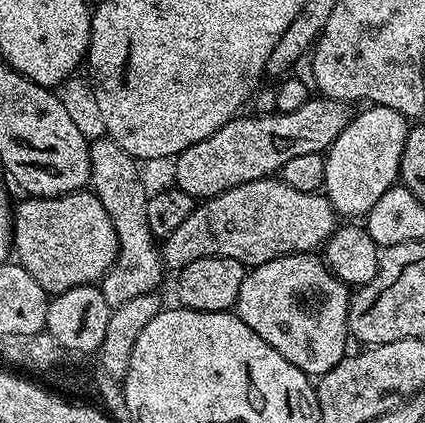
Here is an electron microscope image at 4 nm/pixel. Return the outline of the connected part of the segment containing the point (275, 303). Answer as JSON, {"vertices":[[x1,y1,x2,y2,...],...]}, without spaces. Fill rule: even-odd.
{"vertices":[[314,252,290,253,284,257,275,257,269,263,254,266,244,276,237,302,237,315,246,325,253,327,253,331,257,331,257,335,261,335,261,339,265,339,269,347,273,347,273,351,289,359,293,367,297,367,312,379,318,379,348,356,347,316,351,295,352,290,345,282,331,274,322,256]]}

